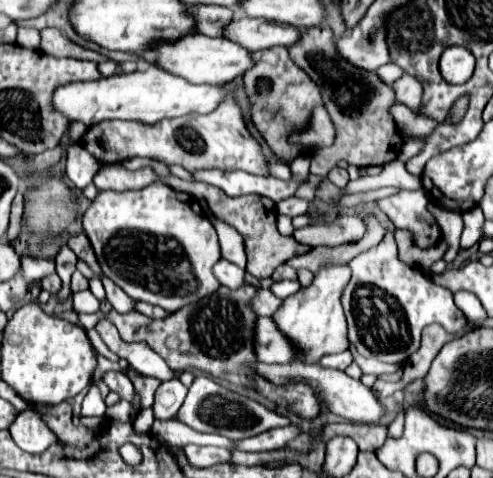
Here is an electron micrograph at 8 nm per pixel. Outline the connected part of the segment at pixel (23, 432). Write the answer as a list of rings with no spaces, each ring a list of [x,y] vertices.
[[[34,410],[20,412],[10,426],[10,434],[18,448],[30,454],[40,454],[56,442],[54,432],[36,416]]]

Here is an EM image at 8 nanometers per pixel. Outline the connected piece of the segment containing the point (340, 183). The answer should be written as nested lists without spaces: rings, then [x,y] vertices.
[[[334,168],[330,174],[328,174],[328,180],[332,184],[336,184],[338,188],[344,188],[348,184],[348,172],[344,168]]]

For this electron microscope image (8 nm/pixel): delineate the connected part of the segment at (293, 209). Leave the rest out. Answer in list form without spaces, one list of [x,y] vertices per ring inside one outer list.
[[[288,198],[288,200],[282,200],[278,204],[278,212],[284,214],[284,216],[290,216],[290,218],[300,216],[300,214],[306,214],[308,208],[310,208],[310,202],[298,200],[298,198]]]

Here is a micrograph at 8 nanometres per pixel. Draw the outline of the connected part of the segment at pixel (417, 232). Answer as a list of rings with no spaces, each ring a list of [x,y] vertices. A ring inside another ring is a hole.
[[[424,189],[401,190],[390,198],[382,198],[376,206],[386,214],[397,229],[408,230],[414,244],[428,248],[438,242],[440,228],[428,210],[428,194]]]

